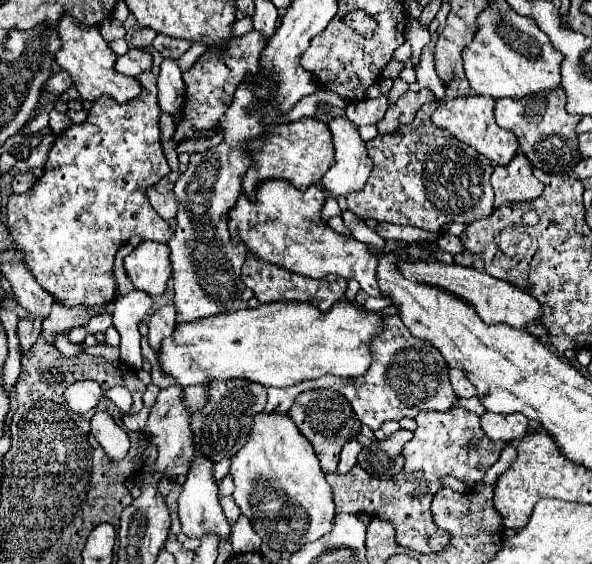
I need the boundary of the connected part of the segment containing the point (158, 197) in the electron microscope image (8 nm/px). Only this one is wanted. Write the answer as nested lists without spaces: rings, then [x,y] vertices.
[[[172,171],[162,181],[158,181],[156,185],[146,189],[148,203],[166,221],[176,217],[176,197],[172,197],[172,185],[178,177],[180,177],[180,171]]]

